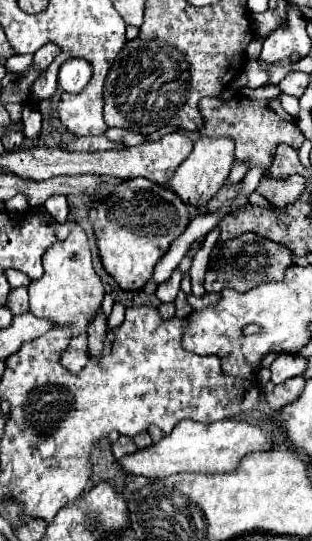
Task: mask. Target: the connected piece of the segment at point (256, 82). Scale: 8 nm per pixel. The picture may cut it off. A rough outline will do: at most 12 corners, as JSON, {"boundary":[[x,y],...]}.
{"boundary":[[256,60],[246,62],[248,88],[268,84],[268,74]]}

